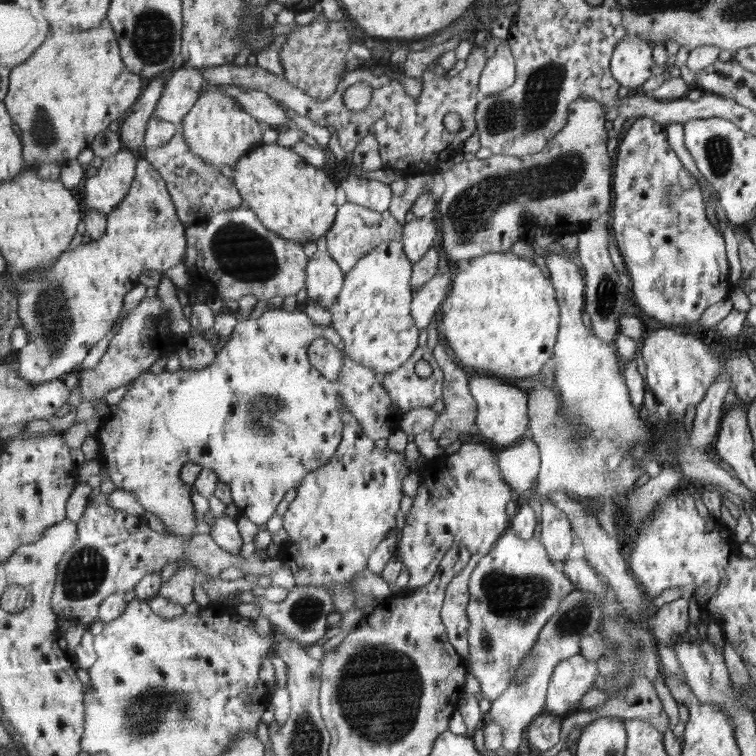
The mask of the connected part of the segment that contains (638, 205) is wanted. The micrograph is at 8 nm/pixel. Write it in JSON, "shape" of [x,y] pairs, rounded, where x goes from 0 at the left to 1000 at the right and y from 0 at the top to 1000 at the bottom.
{"shape":[[[853,155],[841,159],[816,197],[807,302],[833,368],[837,369],[835,385],[840,403],[872,427],[890,430],[923,425],[933,407],[952,399],[964,386],[964,354],[954,307],[946,299],[938,299],[927,251],[885,194],[878,165]]]}

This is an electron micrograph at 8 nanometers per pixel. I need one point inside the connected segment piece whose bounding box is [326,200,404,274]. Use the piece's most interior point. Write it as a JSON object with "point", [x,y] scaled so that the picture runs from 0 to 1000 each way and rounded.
{"point":[474,304]}

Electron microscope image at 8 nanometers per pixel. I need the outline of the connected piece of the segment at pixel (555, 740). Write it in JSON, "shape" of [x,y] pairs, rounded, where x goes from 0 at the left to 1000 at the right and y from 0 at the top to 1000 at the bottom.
{"shape":[[[722,943],[713,947],[700,960],[696,974],[697,988],[710,991],[718,997],[738,987],[742,983],[743,952],[743,948],[734,944]]]}

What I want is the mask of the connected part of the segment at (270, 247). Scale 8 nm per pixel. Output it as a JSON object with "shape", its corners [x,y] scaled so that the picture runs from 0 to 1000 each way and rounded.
{"shape":[[[315,274],[280,284],[280,290],[274,295],[247,298],[245,307],[247,339],[245,339],[243,351],[254,374],[249,384],[269,382],[274,386],[275,394],[291,393],[312,399],[328,390],[336,390],[343,398],[357,399],[366,392],[374,396],[381,392],[392,393],[398,384],[406,384],[406,354],[411,343],[403,336],[402,323],[390,317],[377,317],[364,307],[358,307],[332,275]]]}

